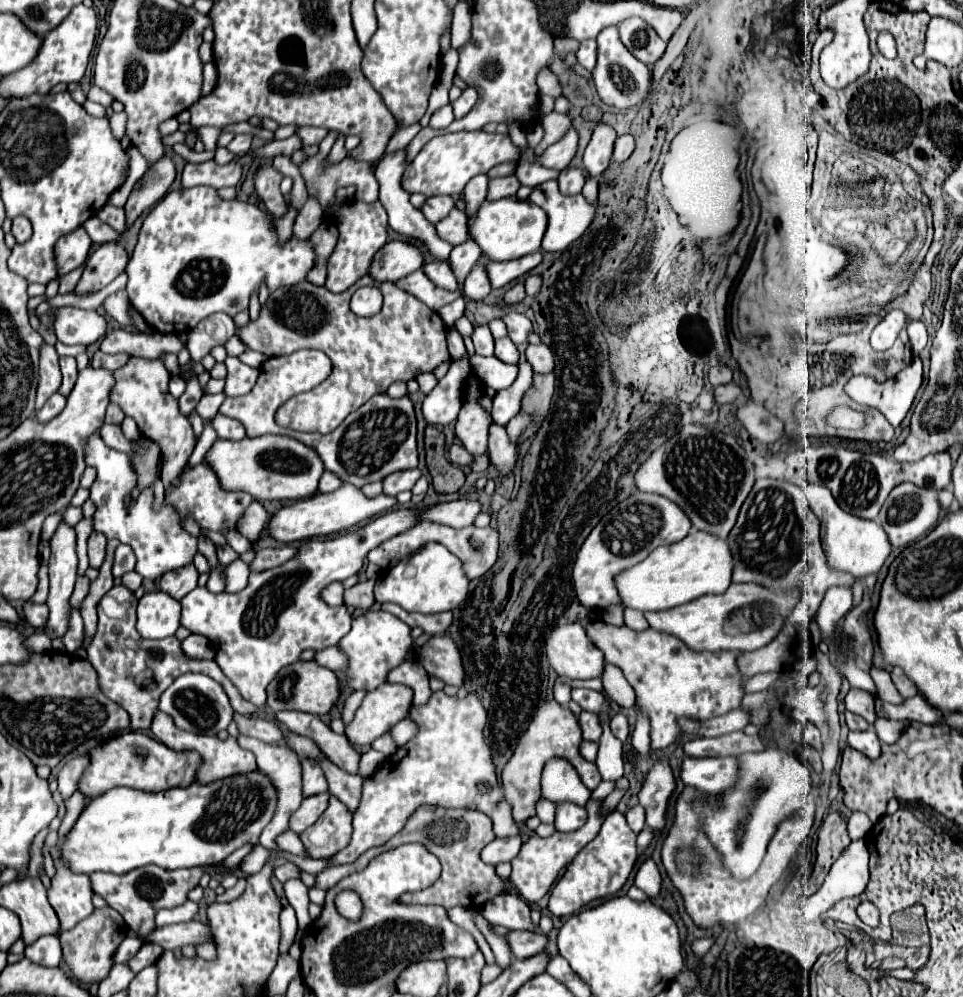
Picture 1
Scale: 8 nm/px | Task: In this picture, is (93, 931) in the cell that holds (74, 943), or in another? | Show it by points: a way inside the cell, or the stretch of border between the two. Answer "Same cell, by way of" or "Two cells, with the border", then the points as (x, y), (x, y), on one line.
Same cell, by way of (84, 940)

